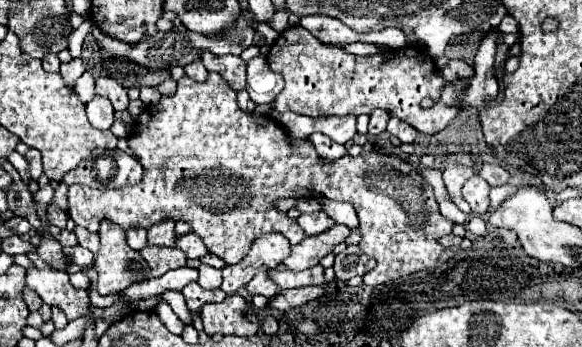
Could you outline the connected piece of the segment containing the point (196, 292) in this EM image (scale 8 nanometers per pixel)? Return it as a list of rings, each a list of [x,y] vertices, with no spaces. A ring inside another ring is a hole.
[[[189,283],[189,285],[185,285],[185,289],[181,291],[183,295],[185,295],[185,301],[187,301],[187,307],[191,309],[191,311],[199,311],[201,309],[201,305],[205,305],[205,303],[217,303],[217,301],[223,301],[227,295],[221,291],[221,289],[217,289],[217,291],[207,291],[207,289],[203,289],[199,283]]]

